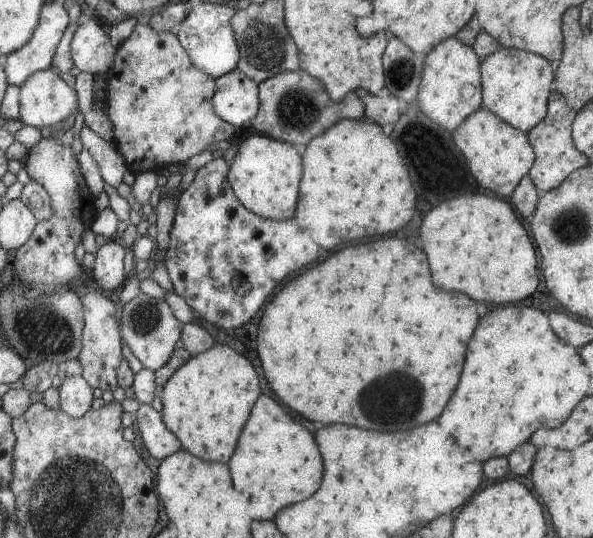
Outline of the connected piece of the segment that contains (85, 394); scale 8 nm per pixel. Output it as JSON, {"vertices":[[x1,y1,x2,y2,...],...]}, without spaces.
{"vertices":[[71,375,57,382,57,389,61,409,71,417,80,418,91,409,93,388,82,375]]}

